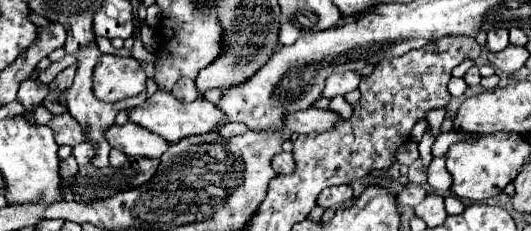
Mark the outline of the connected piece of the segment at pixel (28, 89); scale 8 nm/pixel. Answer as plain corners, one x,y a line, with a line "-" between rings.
33,78
24,80
18,90
17,98
25,107
24,117
29,123
36,123
31,109
43,102
49,94
49,86
35,81

